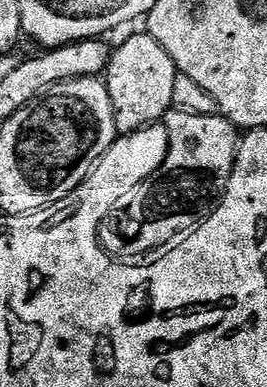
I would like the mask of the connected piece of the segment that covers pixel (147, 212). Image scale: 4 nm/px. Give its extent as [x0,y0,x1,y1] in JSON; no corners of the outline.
[99,111,240,259]

